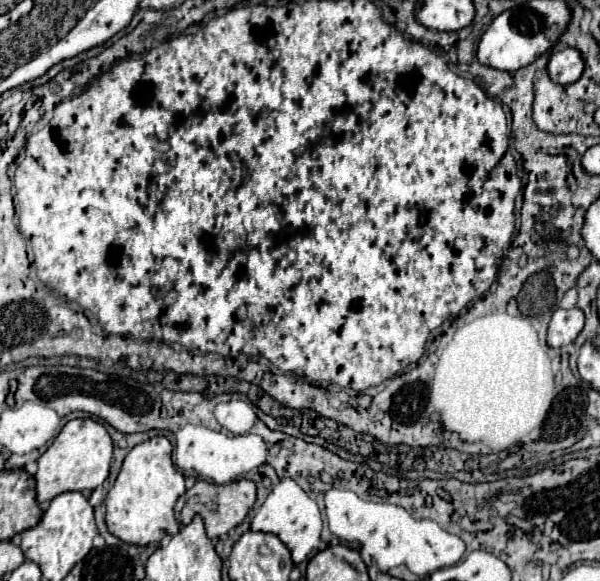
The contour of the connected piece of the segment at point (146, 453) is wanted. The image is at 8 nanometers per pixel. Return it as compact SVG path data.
M165 436L149 438L137 444L123 460L121 472L105 498L107 528L125 544L147 546L161 542L165 534L177 534L179 524L173 516L177 498L185 492L185 478L171 462L171 442Z

